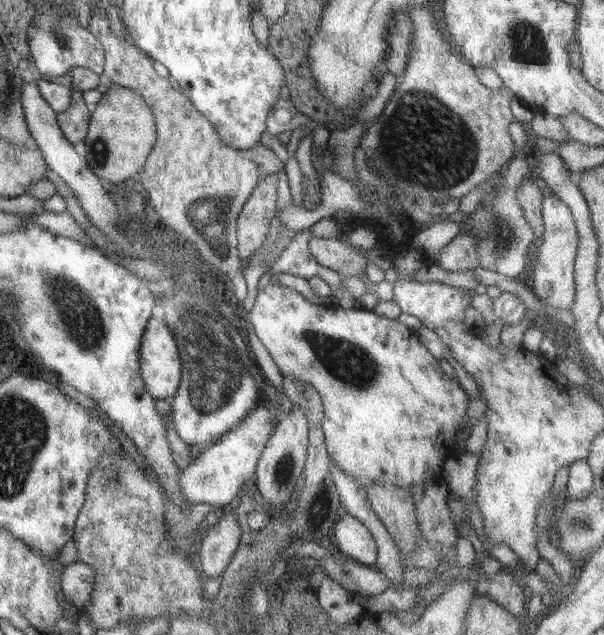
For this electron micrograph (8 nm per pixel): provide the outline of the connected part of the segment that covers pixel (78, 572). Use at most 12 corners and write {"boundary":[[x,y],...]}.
{"boundary":[[82,561],[62,568],[60,588],[70,604],[90,602],[94,569]]}

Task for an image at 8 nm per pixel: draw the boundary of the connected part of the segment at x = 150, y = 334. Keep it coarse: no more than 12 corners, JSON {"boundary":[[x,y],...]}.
{"boundary":[[148,320],[139,374],[150,396],[170,400],[182,360],[174,332]]}

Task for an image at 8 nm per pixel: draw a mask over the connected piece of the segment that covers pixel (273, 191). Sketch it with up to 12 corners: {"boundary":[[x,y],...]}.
{"boundary":[[277,174],[253,188],[237,220],[238,256],[266,242],[278,200]]}

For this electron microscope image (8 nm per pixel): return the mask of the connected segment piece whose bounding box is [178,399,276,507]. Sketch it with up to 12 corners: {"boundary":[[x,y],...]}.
{"boundary":[[265,399],[180,469],[192,505],[232,507],[276,431]]}

